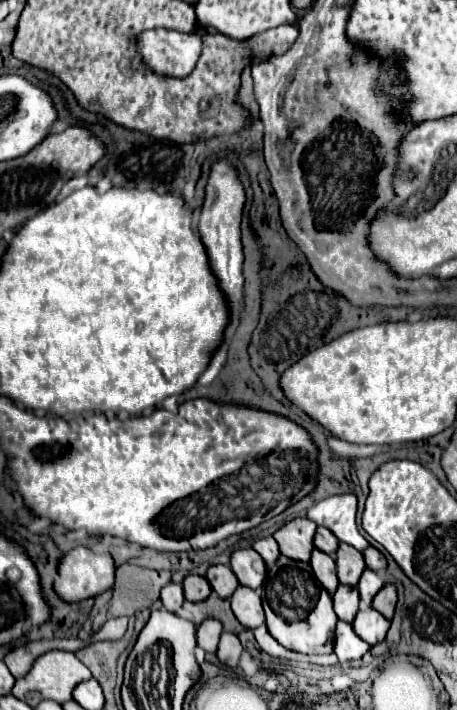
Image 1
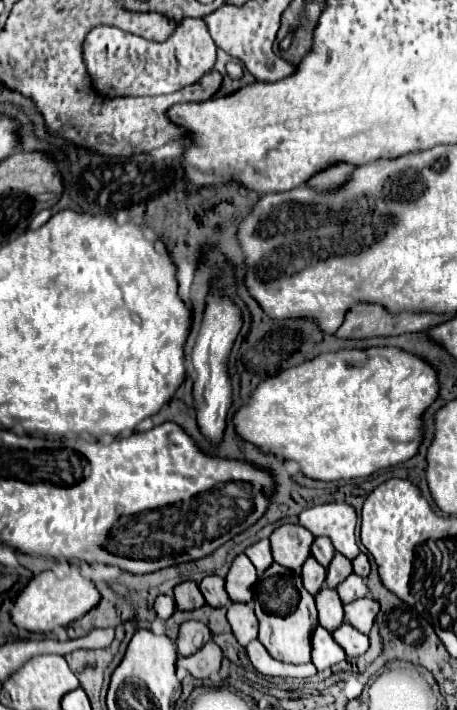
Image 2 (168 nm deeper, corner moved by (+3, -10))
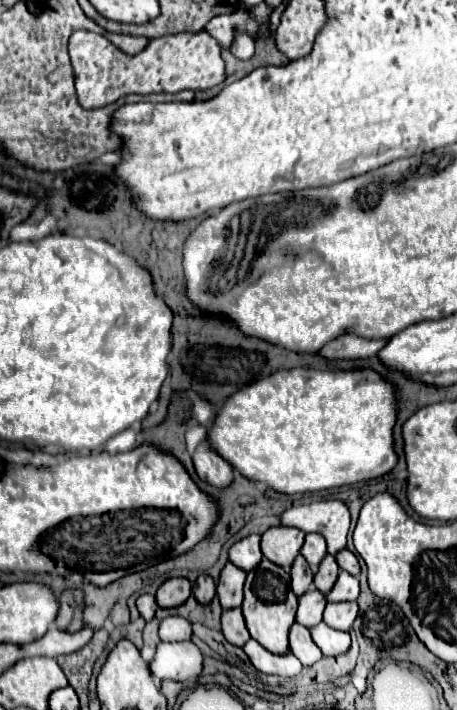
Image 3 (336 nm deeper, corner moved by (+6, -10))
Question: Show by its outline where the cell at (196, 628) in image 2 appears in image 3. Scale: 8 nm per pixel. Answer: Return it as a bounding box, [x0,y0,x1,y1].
[160,616,192,642]

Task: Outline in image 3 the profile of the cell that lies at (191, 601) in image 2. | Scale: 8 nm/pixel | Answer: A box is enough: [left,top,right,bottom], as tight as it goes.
[156,578,192,608]

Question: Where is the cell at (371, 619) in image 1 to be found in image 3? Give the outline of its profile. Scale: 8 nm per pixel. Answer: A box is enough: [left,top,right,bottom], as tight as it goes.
[310,624,352,656]

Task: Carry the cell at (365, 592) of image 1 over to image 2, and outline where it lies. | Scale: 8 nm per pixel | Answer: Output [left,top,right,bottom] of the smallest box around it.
[337,574,369,604]

